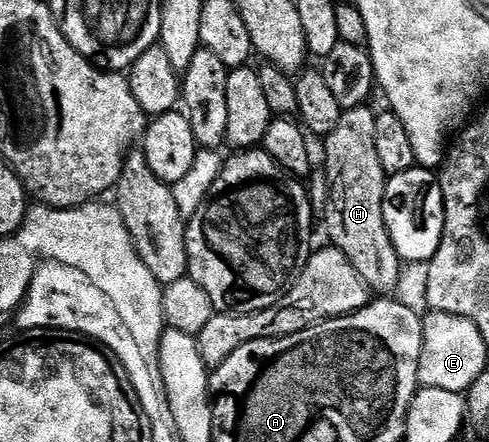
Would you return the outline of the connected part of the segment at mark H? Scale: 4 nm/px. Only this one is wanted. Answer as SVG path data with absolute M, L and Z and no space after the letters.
M363 105L342 111L336 128L324 137L326 160L323 178L328 185L333 184L325 194L325 228L331 238L330 243L349 258L368 289L387 296L397 289L403 262L384 224L387 175L376 150L377 116L369 109Z

